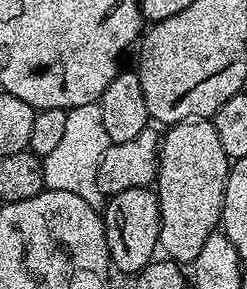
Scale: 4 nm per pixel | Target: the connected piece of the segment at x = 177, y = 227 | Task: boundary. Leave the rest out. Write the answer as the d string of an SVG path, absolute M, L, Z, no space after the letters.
M191 119L188 123L174 123L168 128L169 131L159 143L159 158L157 161L157 178L155 180L155 190L157 192L157 200L159 201L159 209L161 210L161 242L160 250L164 252L168 258L172 259L178 265L192 265L195 257L199 257L199 249L203 249L203 245L207 241L207 237L211 237L211 233L218 230L221 221L221 210L223 209L223 193L225 192L225 182L227 181L227 173L229 172L229 164L231 162L229 154L223 149L223 145L219 145L219 133L213 127L212 122L204 119Z

